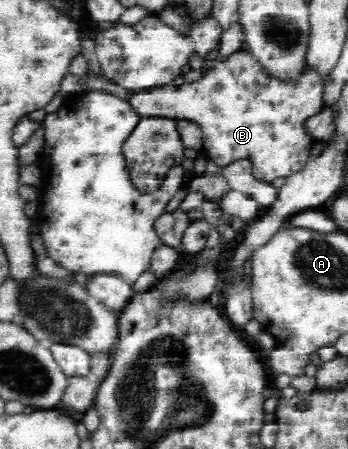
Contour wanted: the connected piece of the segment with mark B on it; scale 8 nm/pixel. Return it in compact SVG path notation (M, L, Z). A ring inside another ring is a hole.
M246 49L231 53L226 61L217 63L198 81L184 82L180 87L170 83L146 92L135 92L128 100L141 117L168 117L197 123L203 134L203 149L207 158L218 165L219 171L236 161L248 160L256 180L269 184L278 177L287 178L302 171L310 151L316 143L321 142L308 133L306 121L318 115L326 106L323 75L313 65L304 61L302 69L298 69L294 77L278 77L262 65L261 58Z

